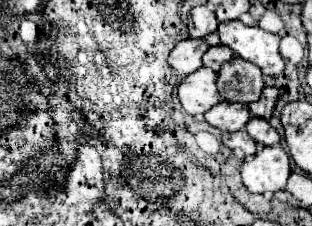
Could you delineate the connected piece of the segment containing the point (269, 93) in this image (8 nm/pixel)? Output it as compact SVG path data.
M264 87L262 89L262 95L256 103L250 103L250 113L254 117L262 117L262 119L270 119L272 115L272 109L274 109L274 103L276 103L276 97L278 97L278 89L276 87Z

